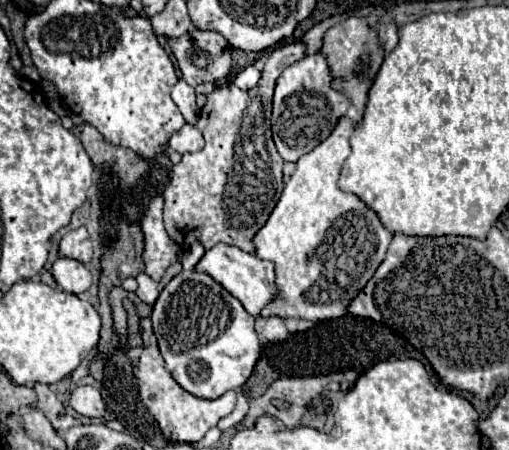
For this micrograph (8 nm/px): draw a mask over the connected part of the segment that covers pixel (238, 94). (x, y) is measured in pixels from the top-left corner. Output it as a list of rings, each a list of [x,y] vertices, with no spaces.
[[[299,39],[291,45],[277,47],[267,59],[259,85],[251,91],[241,91],[235,85],[225,85],[207,95],[207,103],[199,113],[197,127],[205,137],[205,147],[199,153],[185,153],[177,165],[173,165],[173,179],[165,191],[165,229],[173,241],[181,247],[189,247],[193,239],[199,239],[205,249],[225,241],[237,245],[245,253],[253,253],[251,237],[265,225],[275,203],[283,191],[283,157],[277,153],[271,139],[271,99],[275,81],[285,67],[305,55],[307,45]]]

